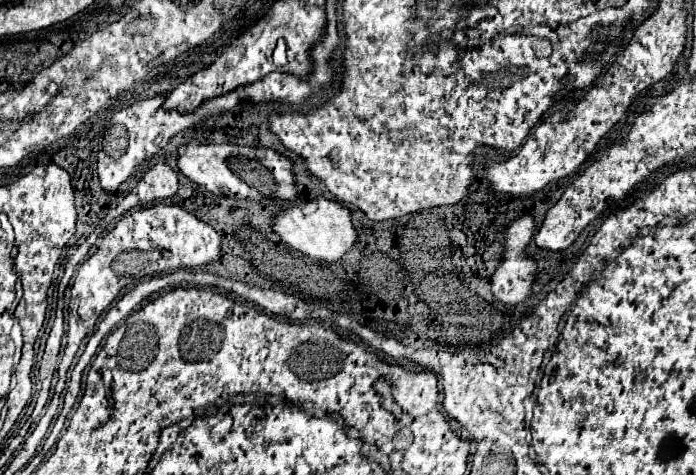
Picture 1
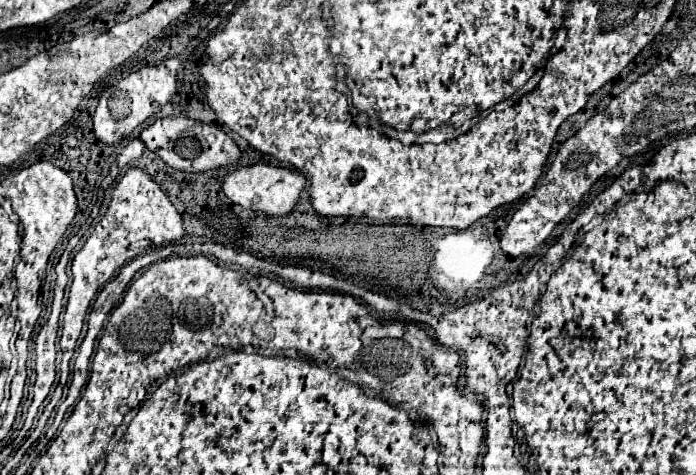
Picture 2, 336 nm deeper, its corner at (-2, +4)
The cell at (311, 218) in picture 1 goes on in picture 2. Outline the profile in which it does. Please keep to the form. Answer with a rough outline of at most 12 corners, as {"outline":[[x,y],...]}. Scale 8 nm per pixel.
{"outline":[[267,163],[223,179],[233,203],[269,217],[293,213],[301,173]]}

